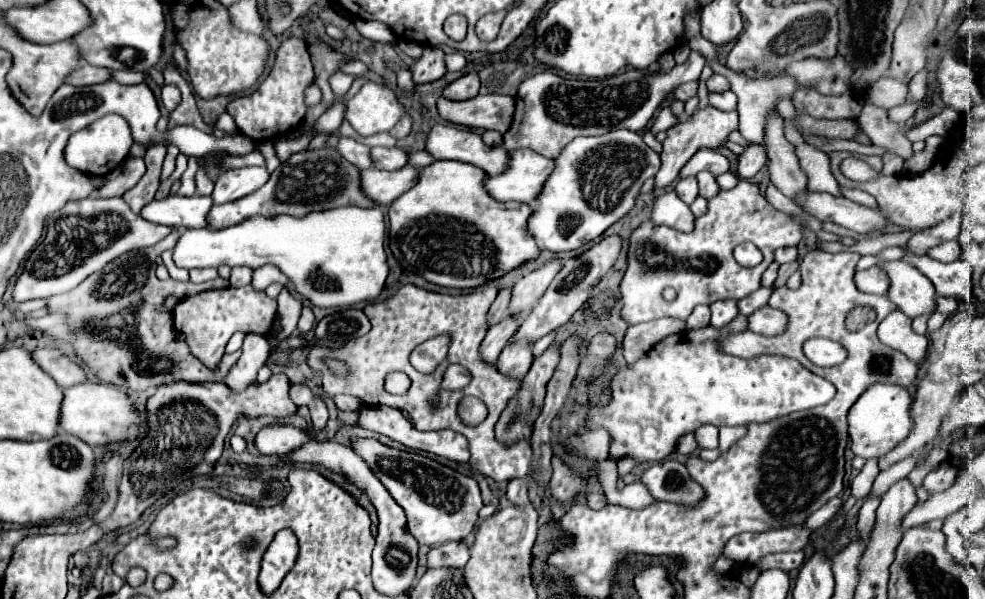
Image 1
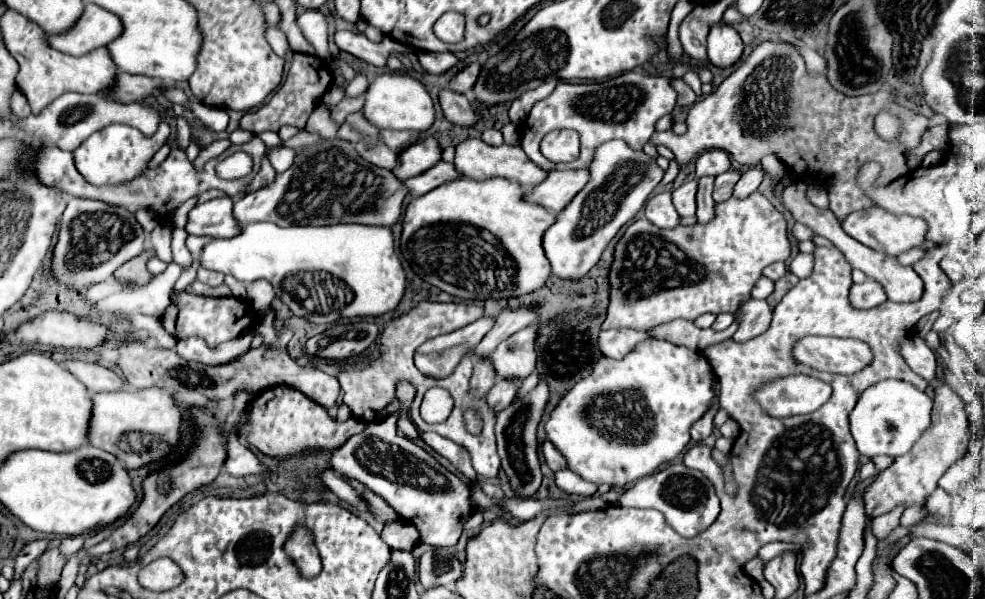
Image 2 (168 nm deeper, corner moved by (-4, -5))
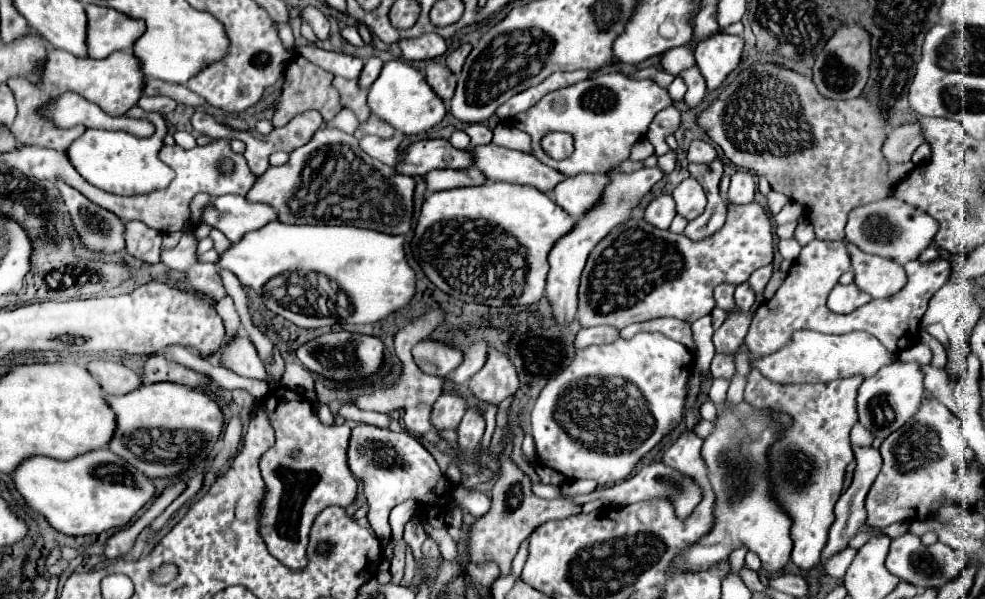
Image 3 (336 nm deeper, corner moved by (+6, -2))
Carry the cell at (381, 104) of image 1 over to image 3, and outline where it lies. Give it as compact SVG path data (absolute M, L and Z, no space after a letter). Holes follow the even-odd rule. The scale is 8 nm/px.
M404 61L384 63L378 79L372 83L372 87L368 91L368 107L370 107L372 115L382 119L384 123L390 123L396 131L402 131L404 135L424 133L430 127L434 127L436 123L440 123L442 117L446 115L444 103L430 89L424 75Z

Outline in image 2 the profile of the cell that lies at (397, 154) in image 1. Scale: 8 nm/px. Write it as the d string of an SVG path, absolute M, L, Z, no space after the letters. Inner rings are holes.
M426 136L398 154L400 162L392 170L400 180L414 178L442 160L442 148L436 138Z

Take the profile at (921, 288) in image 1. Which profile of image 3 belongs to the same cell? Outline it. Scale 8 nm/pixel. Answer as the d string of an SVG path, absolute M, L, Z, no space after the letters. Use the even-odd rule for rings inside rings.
M848 243L846 249L852 259L854 283L872 299L890 297L906 285L906 273L902 265L876 255L866 255L852 243Z

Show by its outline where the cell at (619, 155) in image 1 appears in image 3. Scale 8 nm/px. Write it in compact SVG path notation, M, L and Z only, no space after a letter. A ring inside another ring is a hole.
M614 167L606 175L610 175L610 185L606 185L606 191L602 191L602 199L594 207L590 207L590 211L586 211L586 215L582 215L582 219L576 221L574 229L568 231L568 235L564 235L562 239L558 239L558 243L554 243L554 247L550 249L550 255L548 255L550 273L548 273L544 295L550 299L554 317L560 325L566 325L576 317L578 283L580 283L580 275L584 271L586 259L588 259L590 251L594 249L594 245L600 239L604 239L614 227L622 225L630 217L630 211L640 203L640 199L654 187L656 181L662 179L662 171L658 167L652 167L652 169L642 167L634 173L622 173Z

